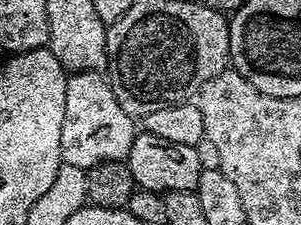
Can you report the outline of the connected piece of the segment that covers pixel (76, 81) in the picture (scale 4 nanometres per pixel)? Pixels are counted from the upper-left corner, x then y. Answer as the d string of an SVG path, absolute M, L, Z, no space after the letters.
M78 71L67 78L67 105L63 109L63 137L61 138L61 161L67 165L75 165L90 169L105 162L128 160L131 145L139 134L134 116L125 112L123 105L113 92L113 85L101 71Z

